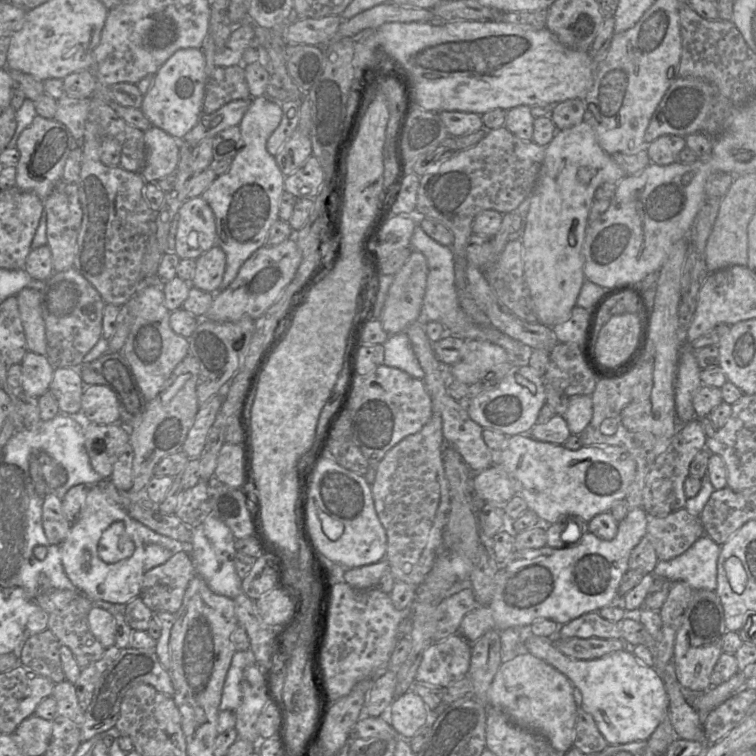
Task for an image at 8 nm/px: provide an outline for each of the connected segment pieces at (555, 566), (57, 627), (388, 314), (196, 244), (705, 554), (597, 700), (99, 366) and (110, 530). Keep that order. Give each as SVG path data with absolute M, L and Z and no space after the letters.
M642 507L630 509L618 522L616 536L611 540L603 540L588 531L571 546L551 548L546 545L538 549L514 550L498 564L491 602L466 614L458 633L474 643L489 630L529 627L541 619L564 625L585 613L621 605L618 588L629 570L631 551L646 535L648 517Z
M55 589L50 594L37 595L35 602L48 615L48 629L55 635L60 645L71 650L81 669L102 658L106 649L90 631L88 613L92 608L92 602L83 593L67 589Z
M412 250L406 263L394 275L379 320L384 330L390 335L406 331L409 325L417 322L425 296L428 276L426 257L419 251Z
M201 196L184 201L177 215L175 252L181 259L197 259L216 245L215 216Z
M703 535L683 554L668 561L659 560L653 574L671 582L684 581L692 589L715 591L720 549L713 539Z
M527 632L526 650L565 675L575 687L578 706L592 715L599 732L609 745L648 740L669 711L669 697L661 675L645 666L630 648L608 653L592 660L578 660L560 652L551 638Z
M121 351L106 352L76 369L86 385L105 385L115 394L120 412L118 424L133 428L141 422L148 401Z
M116 521L103 531L97 549L100 559L111 564L129 558L135 546L125 531L124 523Z

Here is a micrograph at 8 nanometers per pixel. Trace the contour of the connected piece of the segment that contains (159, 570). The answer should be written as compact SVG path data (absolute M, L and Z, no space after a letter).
M183 550L179 551L174 553L165 563L144 573L138 597L153 613L165 611L175 614L182 605L189 582L196 575L189 553Z

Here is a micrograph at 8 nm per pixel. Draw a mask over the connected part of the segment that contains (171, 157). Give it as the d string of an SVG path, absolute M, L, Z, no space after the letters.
M151 126L144 131L146 162L140 174L146 183L155 182L175 173L180 152L180 141L161 128Z

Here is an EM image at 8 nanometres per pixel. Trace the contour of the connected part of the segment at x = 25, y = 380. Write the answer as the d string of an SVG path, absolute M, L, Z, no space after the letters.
M28 351L22 362L21 390L25 394L39 398L49 390L54 375L54 367L46 355Z

